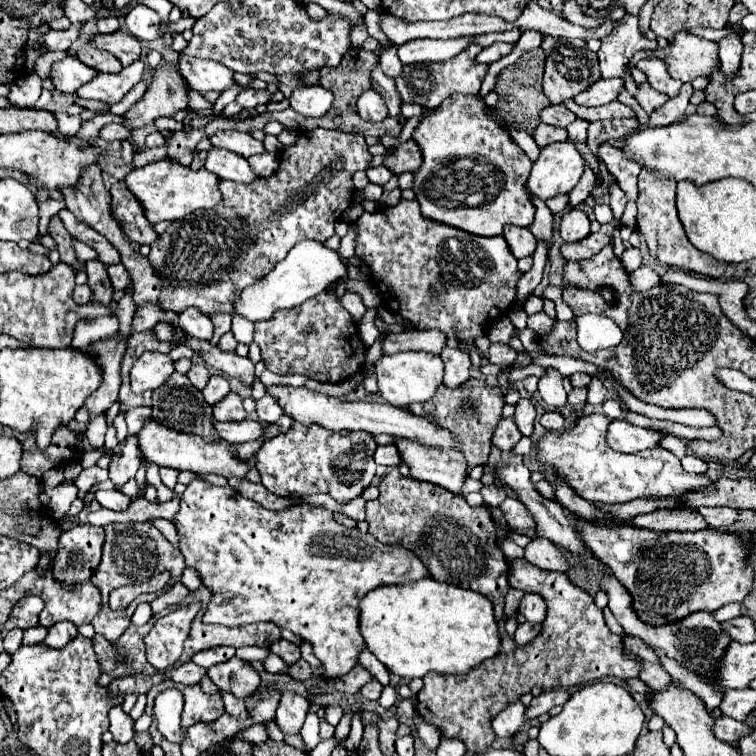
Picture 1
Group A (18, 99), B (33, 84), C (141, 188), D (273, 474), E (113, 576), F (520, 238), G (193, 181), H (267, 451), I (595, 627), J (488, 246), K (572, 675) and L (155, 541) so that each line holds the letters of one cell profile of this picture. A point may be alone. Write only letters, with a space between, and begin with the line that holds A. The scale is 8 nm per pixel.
A B
C G
D H
E L
F
I K
J

